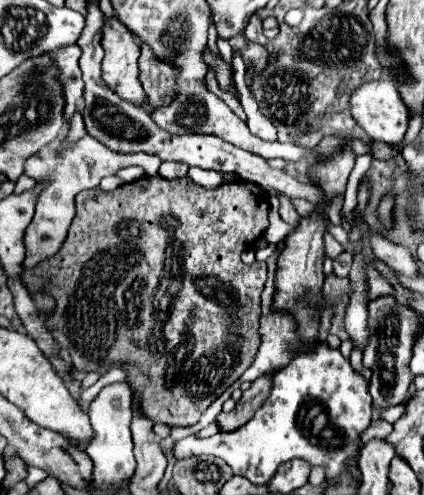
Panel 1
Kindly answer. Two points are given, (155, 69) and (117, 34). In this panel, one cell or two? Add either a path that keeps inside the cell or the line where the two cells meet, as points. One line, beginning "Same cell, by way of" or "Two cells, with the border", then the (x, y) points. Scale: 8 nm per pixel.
Two cells, with the border (139, 42), (139, 45), (141, 46), (141, 56), (139, 59), (139, 79), (142, 83), (142, 86), (144, 87), (144, 92), (147, 96), (147, 101)

